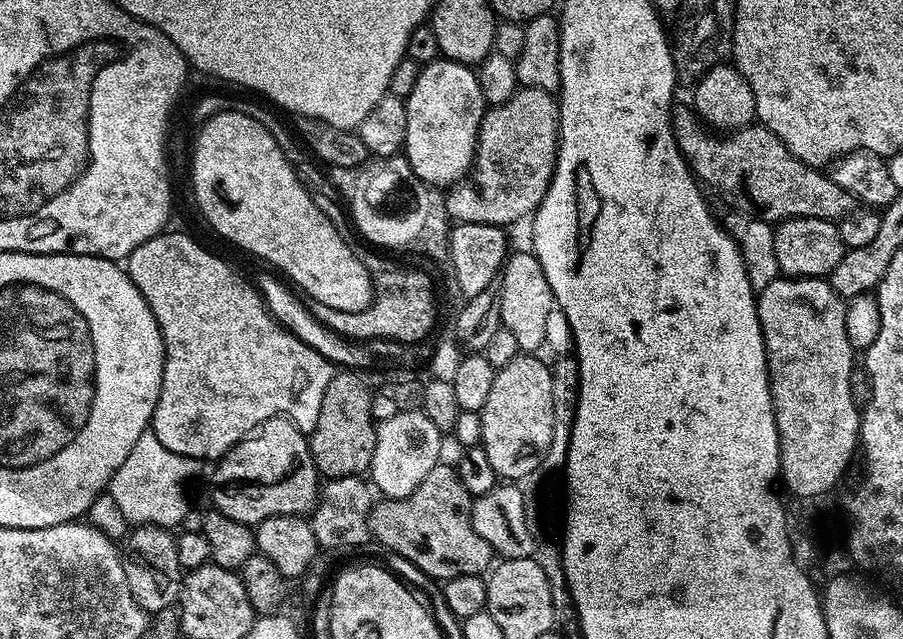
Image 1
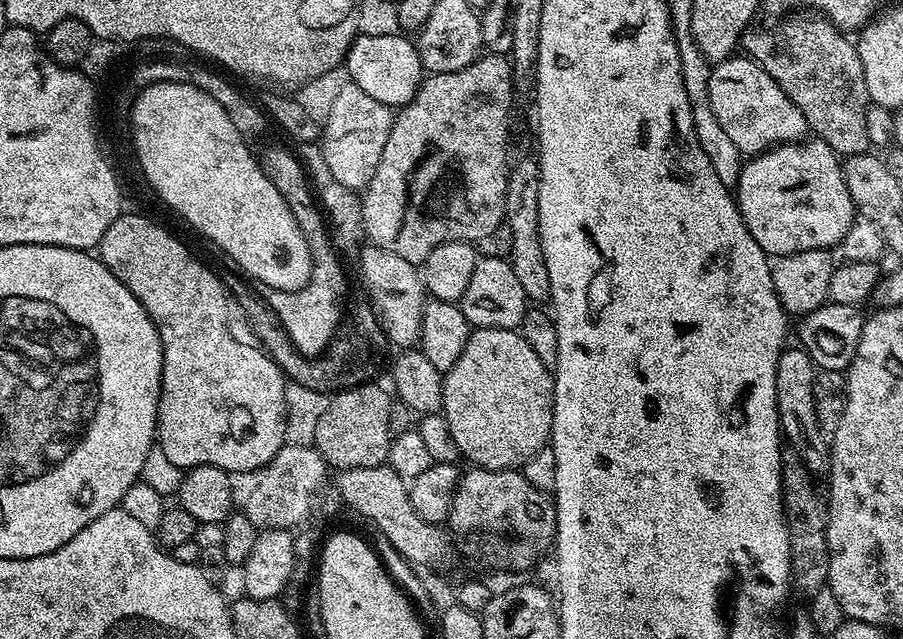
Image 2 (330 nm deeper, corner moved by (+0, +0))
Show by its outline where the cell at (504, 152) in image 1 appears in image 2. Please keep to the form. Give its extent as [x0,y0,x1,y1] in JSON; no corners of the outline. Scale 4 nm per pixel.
[362,54,514,266]

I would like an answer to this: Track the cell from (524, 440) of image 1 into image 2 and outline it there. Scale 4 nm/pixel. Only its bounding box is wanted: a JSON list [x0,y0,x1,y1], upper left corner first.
[442,328,554,470]

